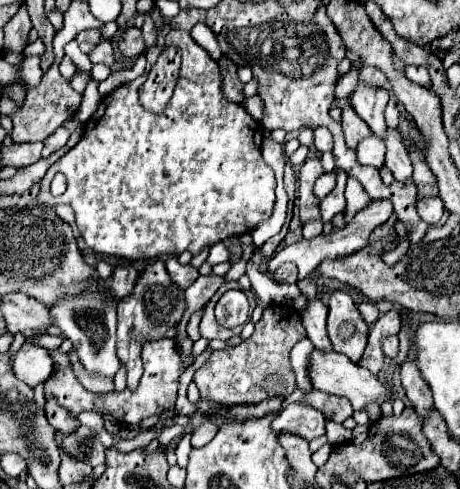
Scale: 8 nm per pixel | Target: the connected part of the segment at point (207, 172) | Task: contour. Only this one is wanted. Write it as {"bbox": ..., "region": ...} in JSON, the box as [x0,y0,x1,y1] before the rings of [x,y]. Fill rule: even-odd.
{"bbox":[38,30,276,262],"region":[[[170,30],[166,34],[166,44],[176,44],[182,52],[182,64],[180,64],[180,78],[176,82],[176,88],[174,88],[174,94],[172,94],[172,100],[166,108],[166,114],[164,116],[154,116],[152,112],[146,112],[140,102],[138,102],[138,86],[142,84],[142,80],[146,80],[146,72],[142,76],[138,76],[134,82],[128,82],[128,84],[122,84],[120,88],[116,88],[114,92],[110,92],[108,96],[102,98],[102,102],[98,104],[98,110],[94,112],[94,116],[86,122],[84,126],[84,132],[82,132],[82,138],[80,142],[70,150],[66,152],[58,162],[54,162],[46,176],[40,180],[40,192],[38,192],[38,202],[40,204],[46,204],[46,206],[58,206],[58,204],[68,204],[74,214],[76,214],[76,226],[86,242],[86,246],[96,252],[96,254],[104,254],[104,256],[114,256],[114,258],[124,258],[128,262],[138,262],[138,260],[154,260],[154,258],[160,258],[160,260],[166,260],[170,256],[178,256],[182,252],[190,252],[190,254],[198,254],[200,250],[204,250],[206,246],[210,244],[218,244],[218,242],[224,242],[232,236],[242,236],[250,230],[254,230],[256,226],[260,226],[262,222],[266,222],[274,210],[274,202],[276,202],[276,196],[274,196],[274,188],[276,188],[276,180],[274,180],[274,172],[266,166],[264,158],[262,158],[262,152],[260,152],[260,146],[262,146],[262,126],[260,122],[256,122],[246,110],[242,104],[234,104],[234,102],[228,102],[222,94],[222,74],[220,74],[220,68],[218,68],[218,62],[212,60],[206,50],[202,50],[202,46],[198,46],[188,32],[182,32],[182,30]],[[56,172],[64,172],[66,180],[68,180],[68,188],[62,196],[52,196],[50,194],[50,182],[52,182],[52,176]]]}

